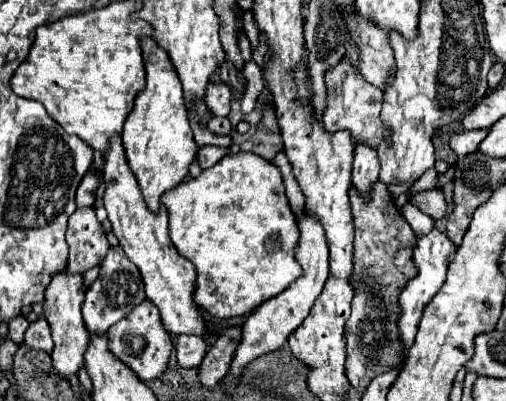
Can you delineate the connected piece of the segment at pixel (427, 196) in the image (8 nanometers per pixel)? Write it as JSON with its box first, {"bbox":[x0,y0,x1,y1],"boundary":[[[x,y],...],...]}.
{"bbox":[409,189,447,221],"boundary":[[[433,189],[433,191],[421,191],[421,193],[413,193],[409,197],[409,203],[415,203],[415,207],[423,209],[427,215],[431,215],[435,221],[445,217],[447,213],[447,201],[443,197],[441,189]]]}

